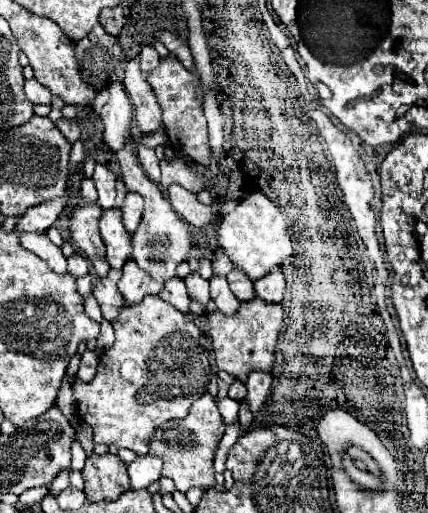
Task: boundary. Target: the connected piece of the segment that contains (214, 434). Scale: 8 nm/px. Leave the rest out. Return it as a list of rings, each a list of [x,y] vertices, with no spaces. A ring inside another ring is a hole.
[[[209,393],[199,397],[185,419],[181,421],[167,421],[163,423],[149,447],[149,455],[161,457],[165,465],[165,477],[173,479],[177,491],[185,493],[191,487],[215,487],[215,469],[213,469],[213,455],[215,455],[215,443],[223,437],[223,419],[219,415],[219,409]]]

